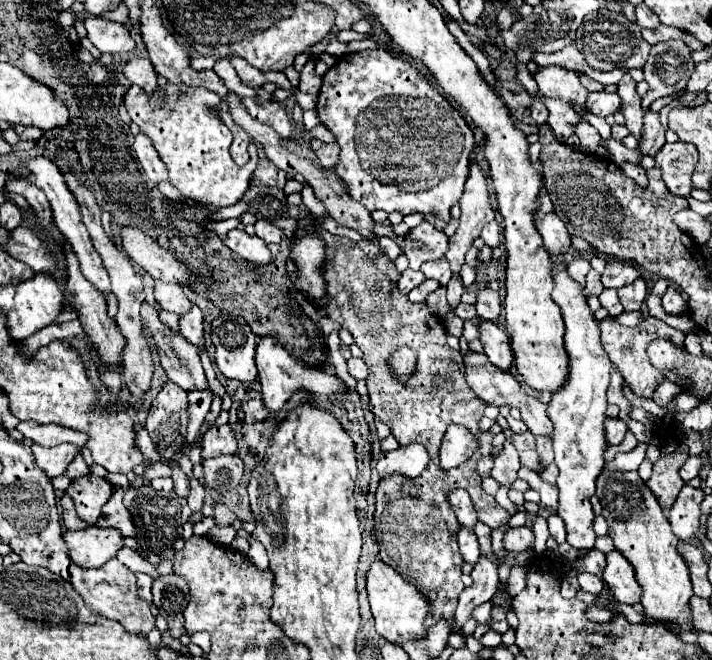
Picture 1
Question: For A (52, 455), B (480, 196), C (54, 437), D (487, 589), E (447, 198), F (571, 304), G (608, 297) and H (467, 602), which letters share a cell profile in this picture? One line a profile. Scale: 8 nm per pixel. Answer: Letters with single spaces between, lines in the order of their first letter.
A
B
C
D H
E
F
G

